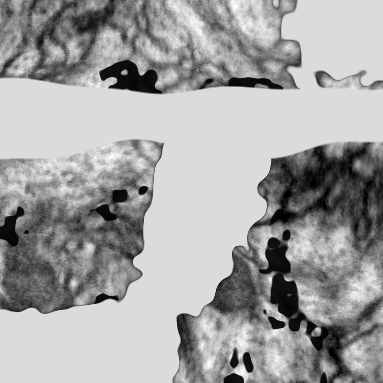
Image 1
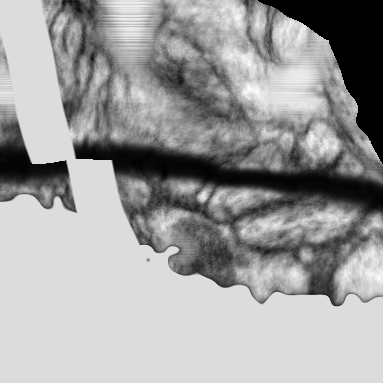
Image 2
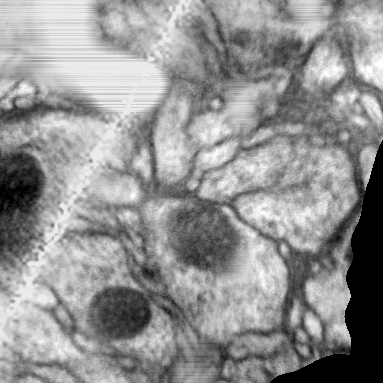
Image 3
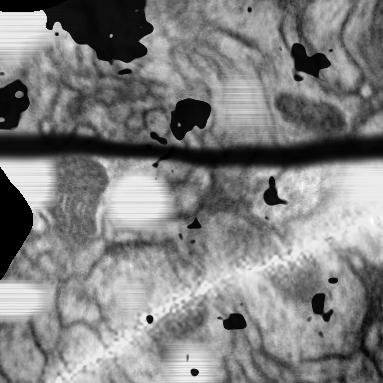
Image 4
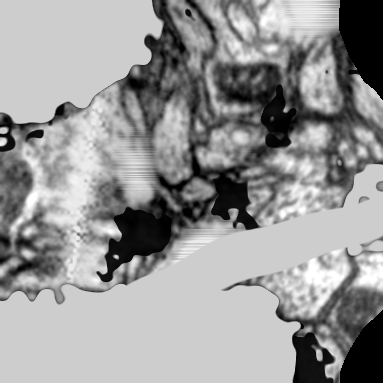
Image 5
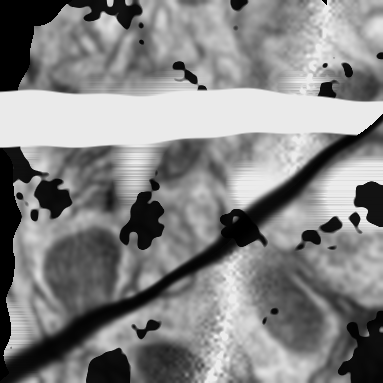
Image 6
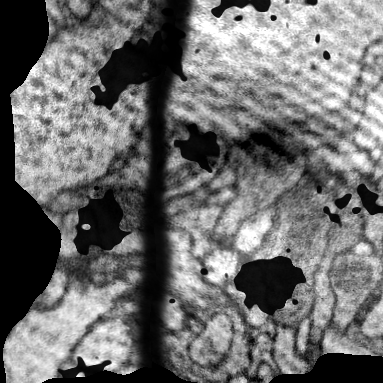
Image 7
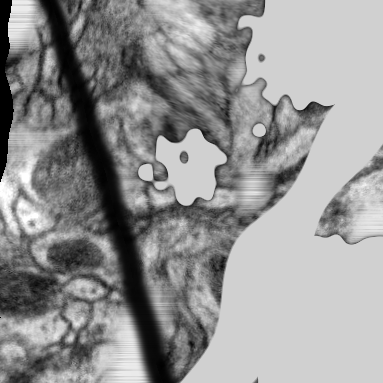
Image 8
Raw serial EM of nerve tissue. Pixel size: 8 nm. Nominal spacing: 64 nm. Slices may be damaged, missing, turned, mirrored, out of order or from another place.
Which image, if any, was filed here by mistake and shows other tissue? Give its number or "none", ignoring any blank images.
7

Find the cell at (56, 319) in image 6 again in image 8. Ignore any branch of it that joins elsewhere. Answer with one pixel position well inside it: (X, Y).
(35, 221)

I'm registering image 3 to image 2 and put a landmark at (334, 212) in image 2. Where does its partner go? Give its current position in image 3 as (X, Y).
(310, 219)

